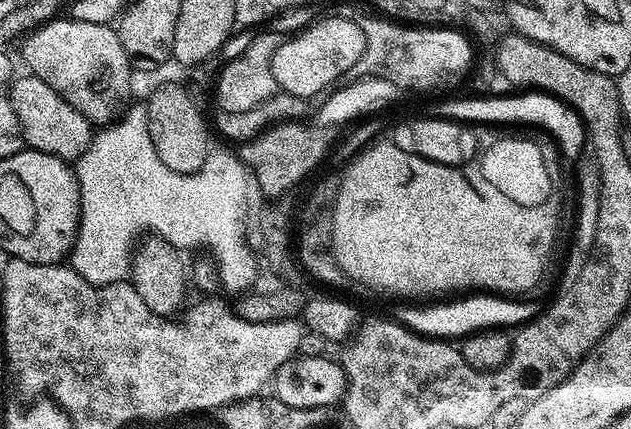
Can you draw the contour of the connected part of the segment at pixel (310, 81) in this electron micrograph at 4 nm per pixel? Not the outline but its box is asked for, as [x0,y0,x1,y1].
[273,16,365,96]

